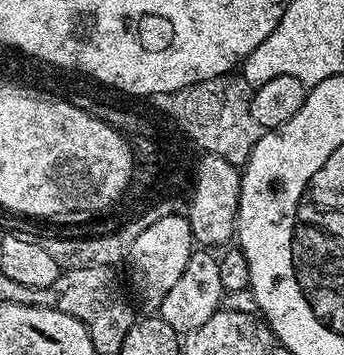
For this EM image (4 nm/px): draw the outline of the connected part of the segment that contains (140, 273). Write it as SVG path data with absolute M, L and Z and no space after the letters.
M179 215L161 218L132 242L127 262L128 265L131 264L133 288L146 313L153 314L160 311L164 296L167 296L172 285L179 280L180 276L183 276L183 271L187 268L187 262L194 249L195 243L189 219Z

